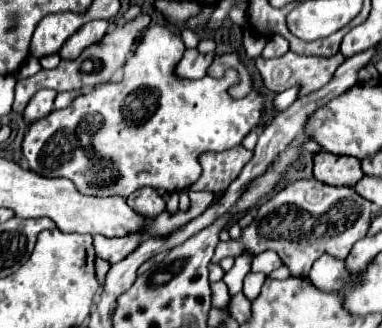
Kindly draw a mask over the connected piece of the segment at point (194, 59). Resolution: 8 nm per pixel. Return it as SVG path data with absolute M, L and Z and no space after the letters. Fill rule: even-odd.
M185 49L185 55L179 61L175 73L183 79L199 79L207 73L213 59L215 59L215 53L201 53L197 49Z

